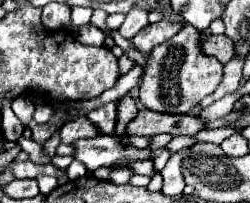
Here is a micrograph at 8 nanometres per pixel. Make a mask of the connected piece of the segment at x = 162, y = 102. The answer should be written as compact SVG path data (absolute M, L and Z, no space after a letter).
M184 24L180 34L154 48L140 82L140 102L148 110L166 114L188 114L204 96L212 94L220 84L222 64L200 52L200 32Z

